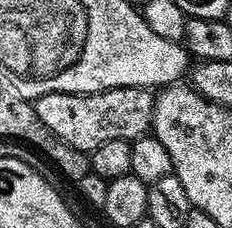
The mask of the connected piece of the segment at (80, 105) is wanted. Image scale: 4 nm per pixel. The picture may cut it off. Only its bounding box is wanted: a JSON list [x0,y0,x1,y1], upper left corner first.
[35,86,155,152]

